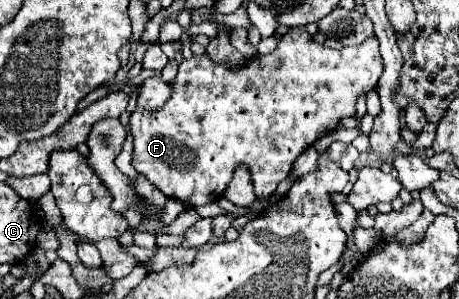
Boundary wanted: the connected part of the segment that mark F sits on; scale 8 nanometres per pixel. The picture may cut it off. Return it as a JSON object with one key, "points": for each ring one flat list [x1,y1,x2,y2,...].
{"points":[[304,27,290,29,268,55,254,55,242,67,226,67,214,63,206,53,184,59,172,81,174,93,162,111,134,111,130,115,130,131,134,137,132,167,154,183,166,197,178,199,188,207,200,207,218,201,232,181,238,165,246,165,252,177,254,193,260,199,270,197,278,183,290,175,296,157,318,139,334,131,344,117,356,115,360,95,376,87,382,73,382,57,378,39,366,39,358,47,340,51,328,49,312,39]]}

